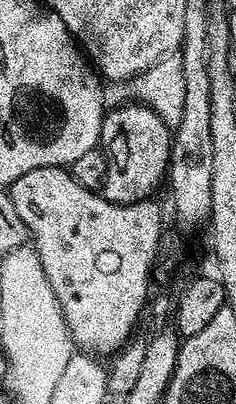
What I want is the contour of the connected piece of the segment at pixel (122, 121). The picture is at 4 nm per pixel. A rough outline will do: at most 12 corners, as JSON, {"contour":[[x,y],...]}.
{"contour":[[147,105],[102,119],[101,194],[117,205],[167,180],[171,126]]}

